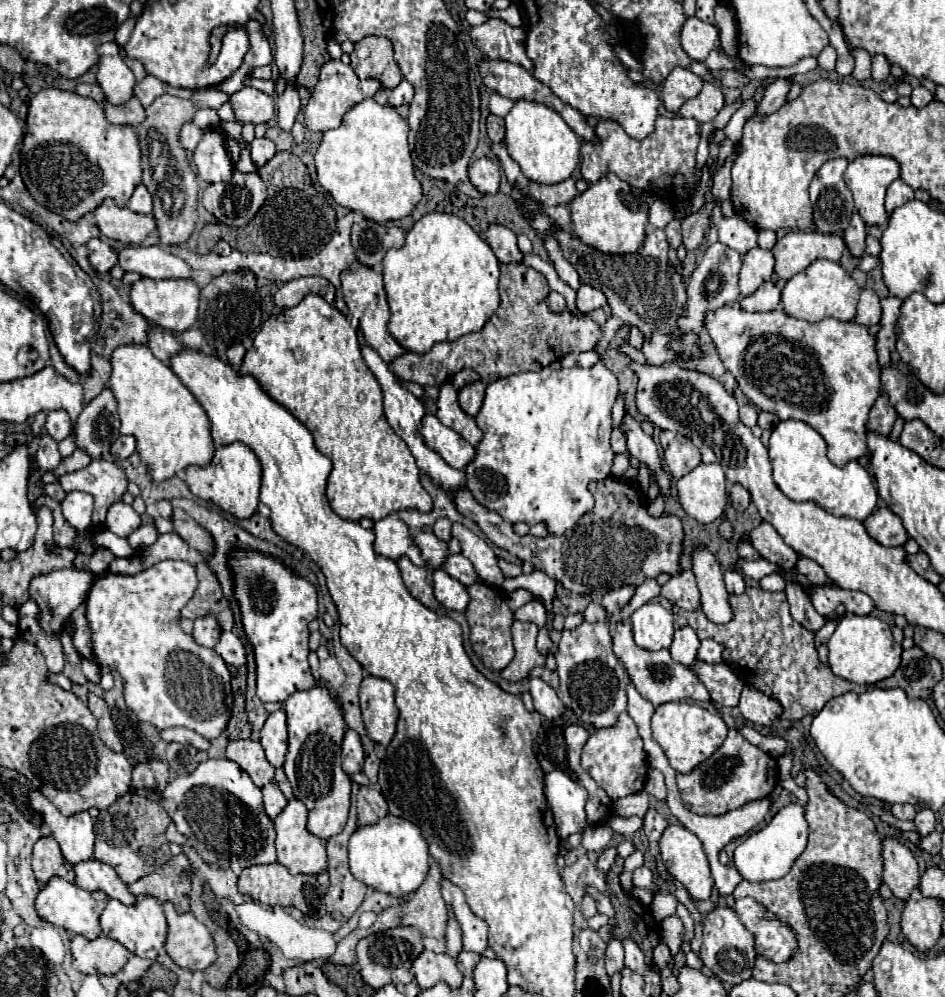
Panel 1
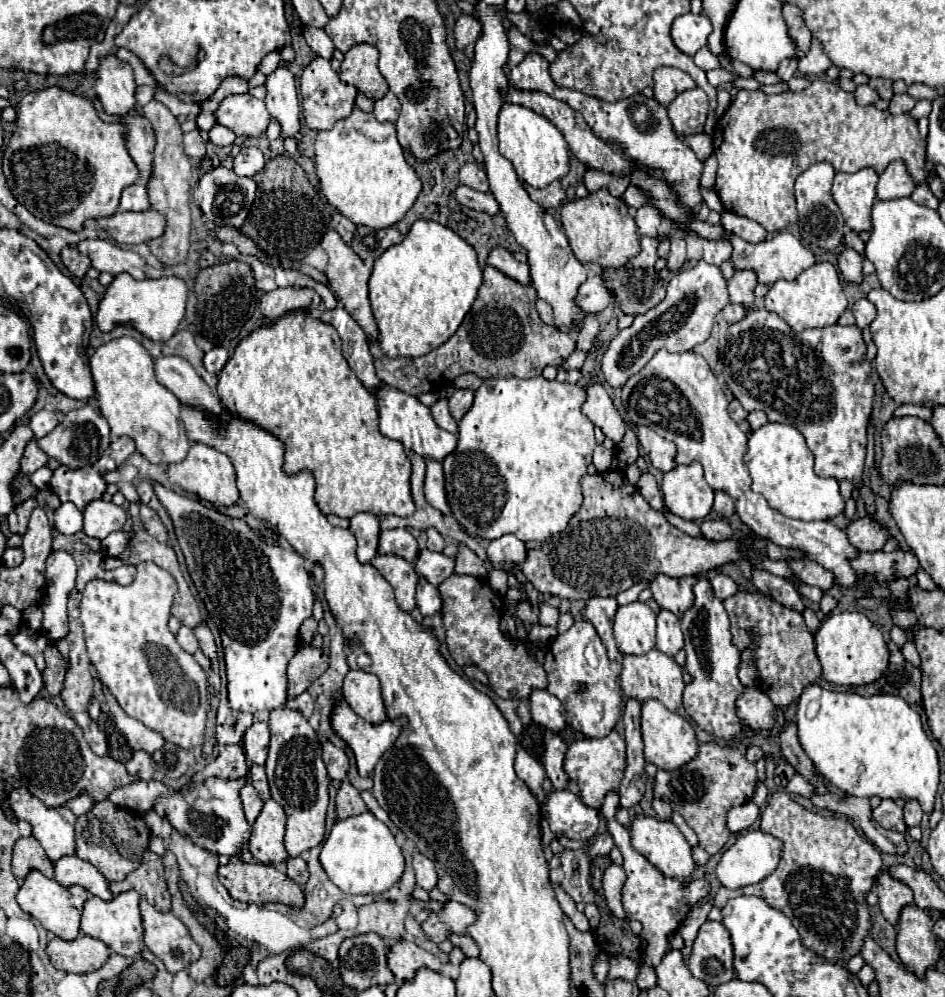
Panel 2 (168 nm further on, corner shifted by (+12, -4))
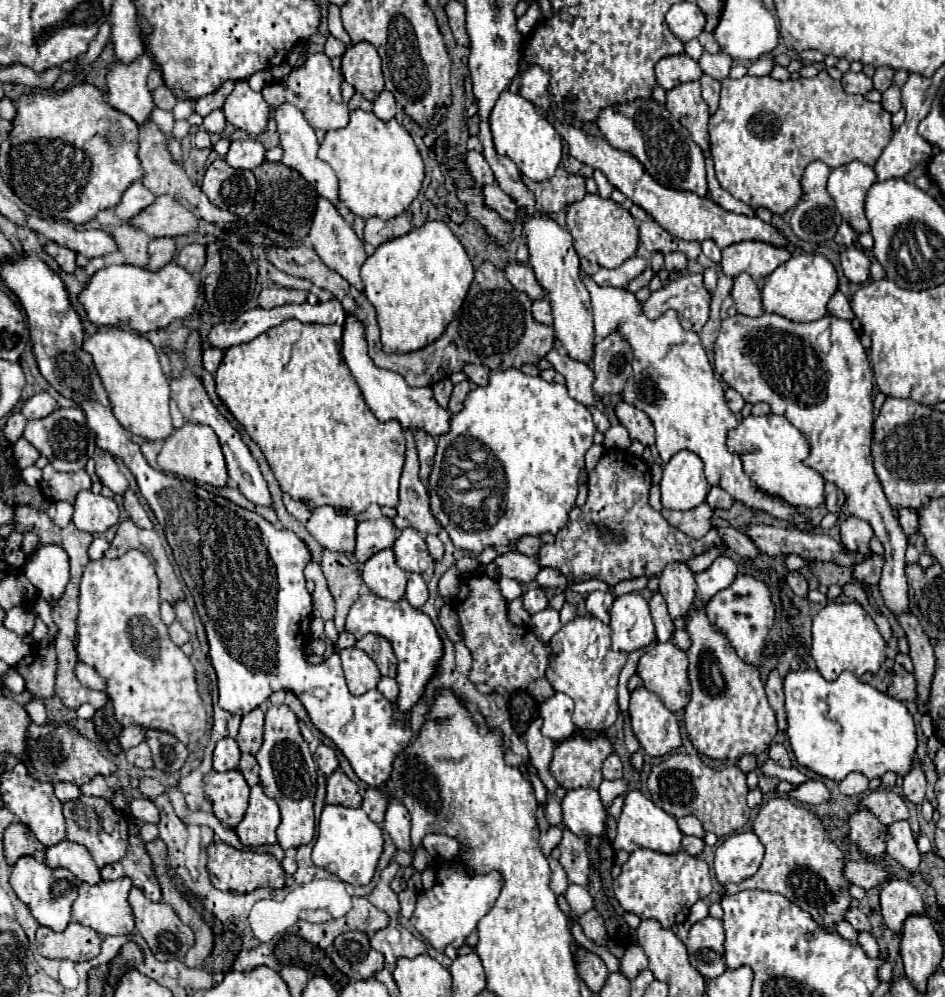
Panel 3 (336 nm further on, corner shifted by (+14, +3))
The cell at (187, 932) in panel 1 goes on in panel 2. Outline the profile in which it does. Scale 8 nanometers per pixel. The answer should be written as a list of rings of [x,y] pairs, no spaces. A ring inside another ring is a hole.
[[[146,900],[140,902],[144,922],[144,944],[158,956],[166,970],[176,974],[200,958],[200,946],[172,912],[158,912]]]

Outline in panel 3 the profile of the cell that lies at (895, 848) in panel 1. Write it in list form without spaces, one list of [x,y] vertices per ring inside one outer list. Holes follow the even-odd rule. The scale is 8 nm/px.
[[[892,879],[882,887],[880,905],[882,905],[884,923],[894,933],[900,933],[904,919],[908,915],[924,913],[922,895],[916,891],[914,885],[910,885],[908,881],[900,881],[900,879]]]

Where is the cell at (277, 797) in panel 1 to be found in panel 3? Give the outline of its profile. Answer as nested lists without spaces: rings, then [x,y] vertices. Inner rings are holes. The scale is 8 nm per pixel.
[[[238,769],[226,773],[210,771],[204,779],[204,787],[214,815],[226,827],[236,827],[246,815],[250,801],[250,787],[242,773]]]

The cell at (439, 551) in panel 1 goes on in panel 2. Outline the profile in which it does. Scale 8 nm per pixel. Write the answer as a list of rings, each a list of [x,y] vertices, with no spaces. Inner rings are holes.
[[[404,528],[382,530],[380,532],[378,554],[396,554],[396,556],[402,556],[408,562],[414,562],[416,556],[418,556],[418,542]]]

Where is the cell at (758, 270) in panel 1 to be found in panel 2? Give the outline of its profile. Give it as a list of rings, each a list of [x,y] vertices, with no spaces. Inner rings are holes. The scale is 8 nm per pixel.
[[[738,270],[728,280],[728,294],[730,302],[744,306],[746,310],[754,308],[754,288],[756,288],[756,274],[752,270]]]

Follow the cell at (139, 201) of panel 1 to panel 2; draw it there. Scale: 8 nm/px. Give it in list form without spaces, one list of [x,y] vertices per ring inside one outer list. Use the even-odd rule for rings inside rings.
[[[136,182],[128,188],[124,188],[122,200],[120,200],[120,210],[142,212],[148,208],[150,208],[150,202],[148,202],[148,194],[146,194],[146,186],[142,182]]]

